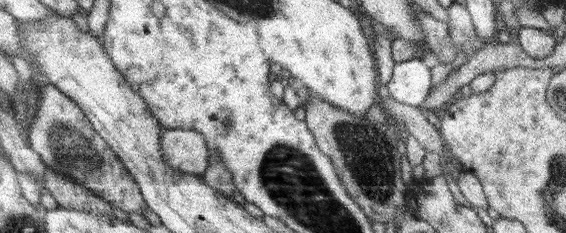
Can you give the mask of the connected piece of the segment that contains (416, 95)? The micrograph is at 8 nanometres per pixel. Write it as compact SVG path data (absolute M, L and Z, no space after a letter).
M413 58L393 65L391 80L386 84L389 94L397 102L422 106L430 93L431 62Z

